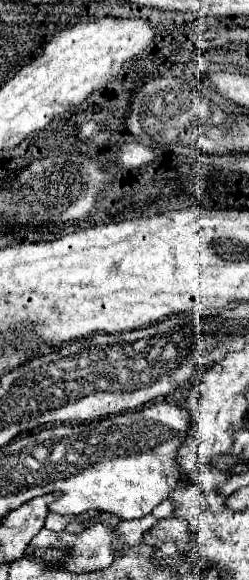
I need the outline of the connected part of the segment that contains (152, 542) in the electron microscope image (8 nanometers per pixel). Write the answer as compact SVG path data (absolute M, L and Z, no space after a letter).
M172 516L172 518L160 520L160 524L146 530L142 542L150 548L160 548L164 542L174 542L180 552L186 552L192 548L190 546L192 544L192 530L186 520Z

